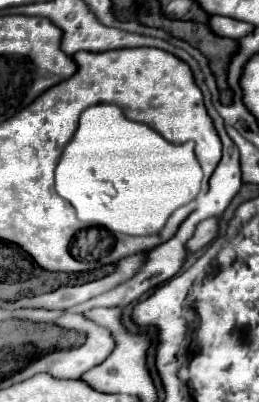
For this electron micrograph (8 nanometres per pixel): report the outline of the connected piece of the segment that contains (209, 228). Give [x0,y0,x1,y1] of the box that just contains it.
[186,218,218,252]

